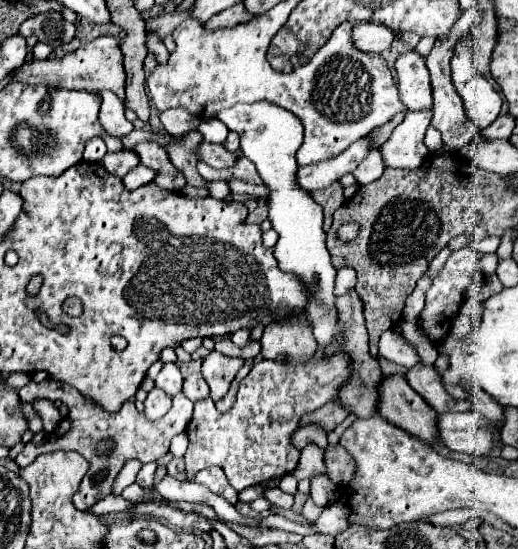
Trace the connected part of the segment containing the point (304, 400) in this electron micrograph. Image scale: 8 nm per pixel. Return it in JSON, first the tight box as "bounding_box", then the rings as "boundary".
{"bounding_box":[185,354,351,492],"boundary":[[[345,354],[333,358],[313,356],[309,362],[297,366],[263,360],[255,364],[241,382],[233,410],[227,414],[219,414],[210,397],[197,401],[187,426],[189,448],[185,452],[185,480],[193,482],[199,470],[219,466],[229,484],[241,492],[247,486],[291,474],[299,462],[299,452],[291,446],[291,434],[297,430],[299,418],[337,396],[337,390],[341,390],[351,374],[349,364]]]}

